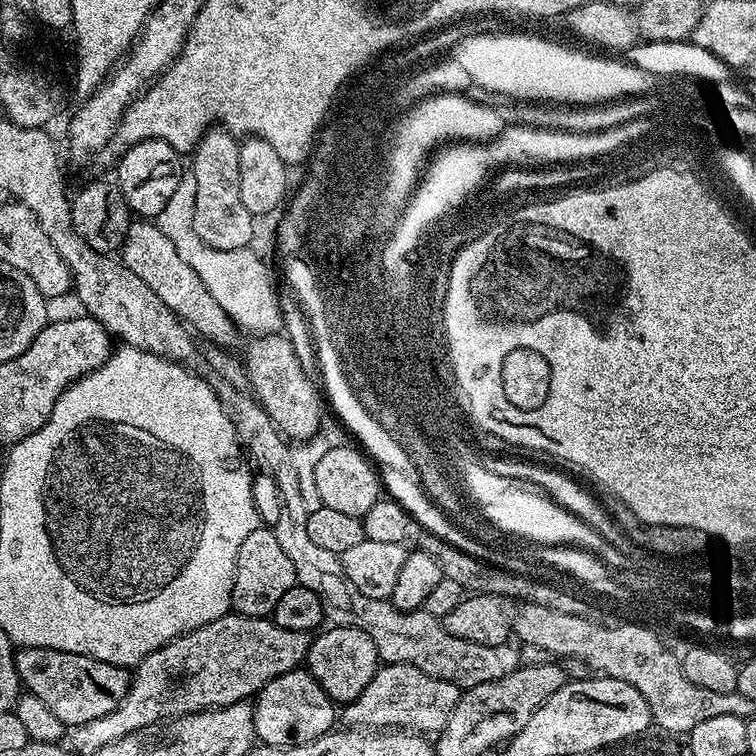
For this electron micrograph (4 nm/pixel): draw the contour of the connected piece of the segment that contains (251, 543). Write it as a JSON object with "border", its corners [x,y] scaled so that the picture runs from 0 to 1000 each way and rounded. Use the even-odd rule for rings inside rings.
{"border":[[[345,696],[327,709],[315,726],[310,775],[307,776],[307,804],[319,815],[340,817],[358,816],[362,802],[378,786],[378,780],[393,776],[389,747],[369,720],[358,697]]]}

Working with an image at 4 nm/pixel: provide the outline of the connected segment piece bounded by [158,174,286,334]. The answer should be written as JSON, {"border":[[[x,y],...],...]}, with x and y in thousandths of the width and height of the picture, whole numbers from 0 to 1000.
{"border":[[[246,230],[230,251],[230,262],[220,270],[220,278],[209,287],[209,295],[217,308],[230,320],[235,336],[262,364],[272,384],[296,406],[299,415],[310,421],[319,435],[332,442],[365,442],[377,433],[378,413],[370,409],[370,397],[365,393],[365,381],[360,377],[360,360],[349,351],[349,344],[328,325],[298,325],[280,328],[262,310],[254,298],[254,279],[259,271],[259,238]]]}

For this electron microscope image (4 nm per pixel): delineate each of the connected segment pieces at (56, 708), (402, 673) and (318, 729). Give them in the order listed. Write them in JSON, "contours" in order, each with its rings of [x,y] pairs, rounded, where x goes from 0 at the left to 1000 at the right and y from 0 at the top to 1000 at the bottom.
{"contours":[[[[28,856],[21,862],[21,885],[26,903],[45,917],[86,960],[124,955],[135,944],[146,944],[167,923],[172,903],[168,882],[135,876],[114,865],[98,865],[82,860]]],[[[508,878],[497,885],[495,897],[474,923],[454,933],[452,952],[467,963],[488,966],[544,966],[557,971],[581,971],[601,934],[611,919],[611,911],[579,897],[569,897],[545,878]]],[[[406,886],[380,889],[344,911],[336,926],[336,966],[344,984],[377,989],[385,984],[415,981],[426,971],[440,967],[447,937]]]]}

